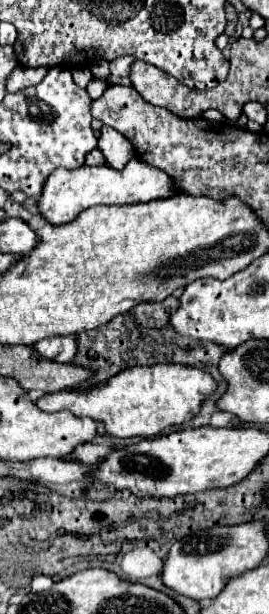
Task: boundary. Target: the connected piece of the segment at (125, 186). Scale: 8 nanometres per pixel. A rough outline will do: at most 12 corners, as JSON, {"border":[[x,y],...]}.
{"border":[[132,159],[56,169],[38,209],[52,225],[94,205],[172,197],[172,181]]}

